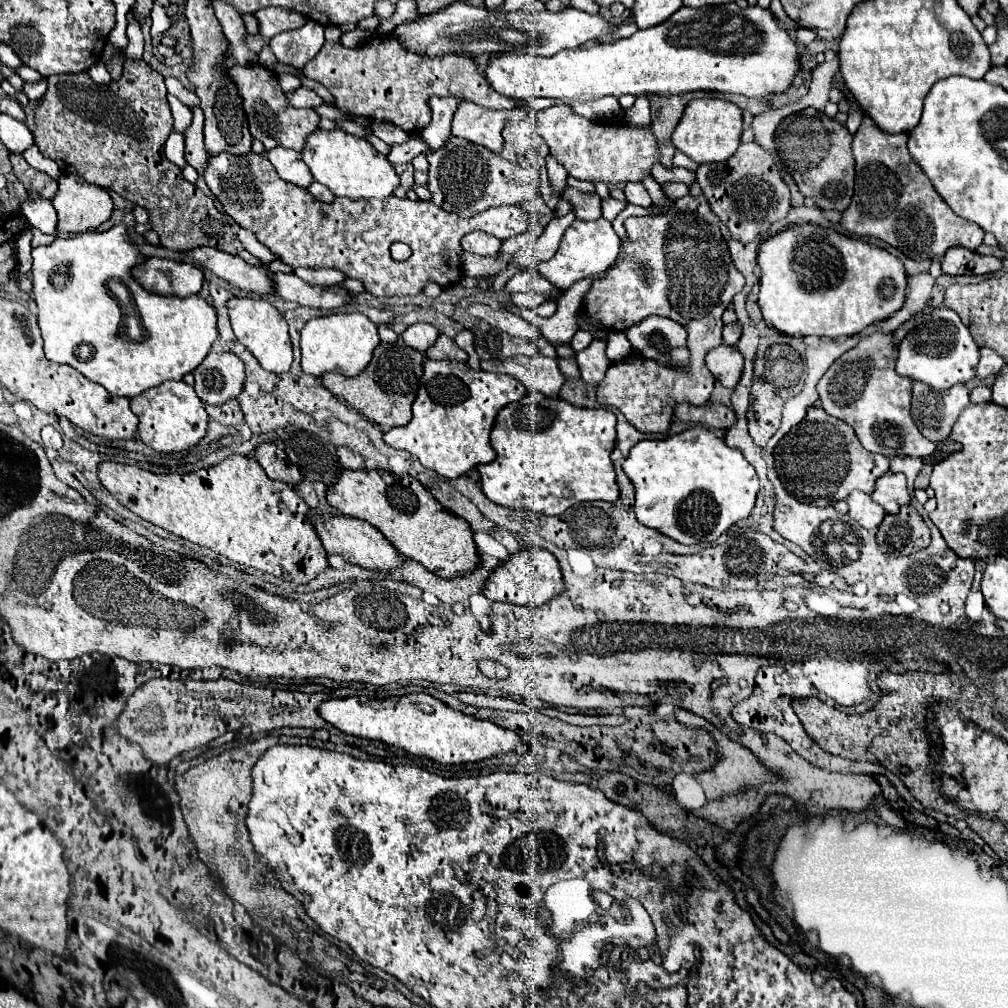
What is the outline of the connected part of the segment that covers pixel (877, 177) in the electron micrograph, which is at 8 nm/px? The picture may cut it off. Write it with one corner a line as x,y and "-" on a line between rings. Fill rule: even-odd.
865,116
859,130
853,136
853,156
855,156
855,198
849,204
849,208
843,212
841,226
849,230
855,236
873,236
889,246
899,248
905,256
909,256
915,262
921,260
933,260
933,258
943,258
945,252
953,246
963,246
969,250
975,250
983,242
983,230
975,224
969,222
961,216
957,216
949,204
939,196
937,200
937,190
921,170
921,166
911,158
907,150
907,132
901,134
887,134
875,126
875,122

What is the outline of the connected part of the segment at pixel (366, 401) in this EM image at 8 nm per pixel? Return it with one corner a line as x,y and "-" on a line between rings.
401,338
395,344
379,344
373,352
369,366
355,378
345,378
337,372
327,372
321,376
323,386
329,388
337,398
343,398
351,408
359,410
363,416
379,424
381,428
405,426
411,420
411,404
419,390
419,380
423,376
423,362
427,356
409,348

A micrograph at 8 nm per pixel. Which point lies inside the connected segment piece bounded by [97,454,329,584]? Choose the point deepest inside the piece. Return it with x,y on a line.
232,508

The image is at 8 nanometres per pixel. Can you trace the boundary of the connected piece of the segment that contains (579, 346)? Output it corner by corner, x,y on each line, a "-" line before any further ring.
579,330
579,332
573,336
573,340
571,340
571,348
573,348
575,352
581,352
583,348
587,348
587,346
591,344
591,340
593,340
593,336
591,336
589,332

